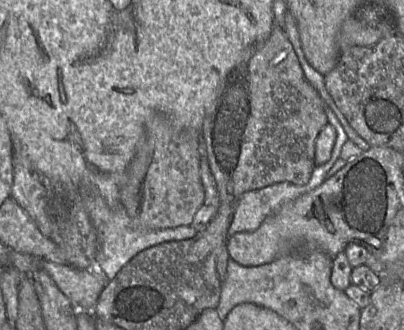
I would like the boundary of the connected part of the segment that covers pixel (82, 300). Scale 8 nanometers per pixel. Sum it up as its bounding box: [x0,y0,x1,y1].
[42,261,107,311]

